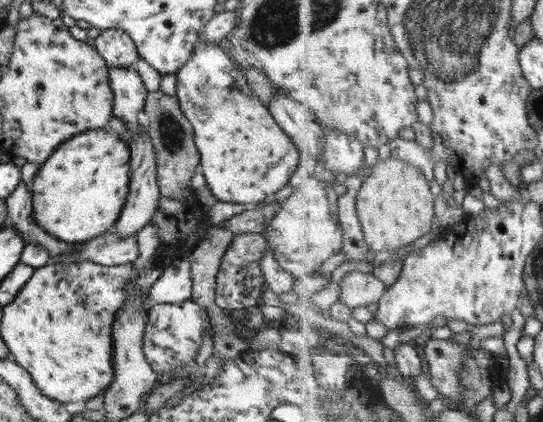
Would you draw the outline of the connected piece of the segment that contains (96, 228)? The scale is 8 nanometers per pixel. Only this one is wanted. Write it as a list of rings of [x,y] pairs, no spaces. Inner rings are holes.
[[[106,128],[84,131],[60,143],[47,159],[37,165],[30,186],[30,204],[35,223],[63,243],[84,243],[109,231],[122,210],[128,192],[129,149]]]

